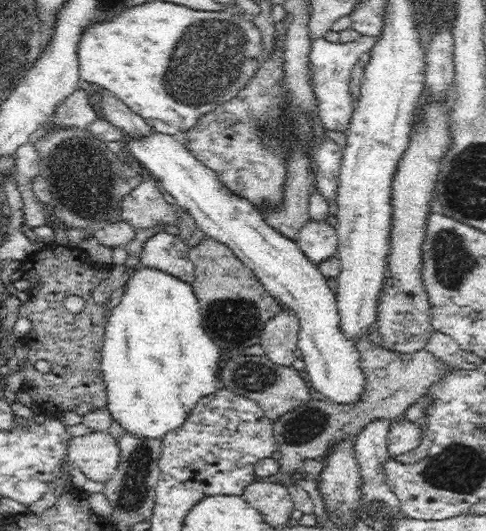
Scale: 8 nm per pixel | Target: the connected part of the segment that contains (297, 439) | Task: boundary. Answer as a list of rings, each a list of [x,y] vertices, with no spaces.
[[[365,336],[356,341],[356,346],[360,353],[359,362],[365,374],[365,389],[363,389],[361,399],[357,403],[340,405],[328,399],[309,398],[308,402],[302,403],[273,421],[277,451],[280,451],[280,457],[277,459],[279,471],[275,475],[267,476],[266,482],[281,482],[289,487],[295,483],[291,480],[291,476],[303,470],[305,459],[329,453],[331,447],[335,446],[335,441],[356,437],[371,421],[395,420],[404,417],[407,408],[417,403],[432,385],[443,379],[446,374],[446,363],[424,348],[413,353],[389,351],[371,342]]]

